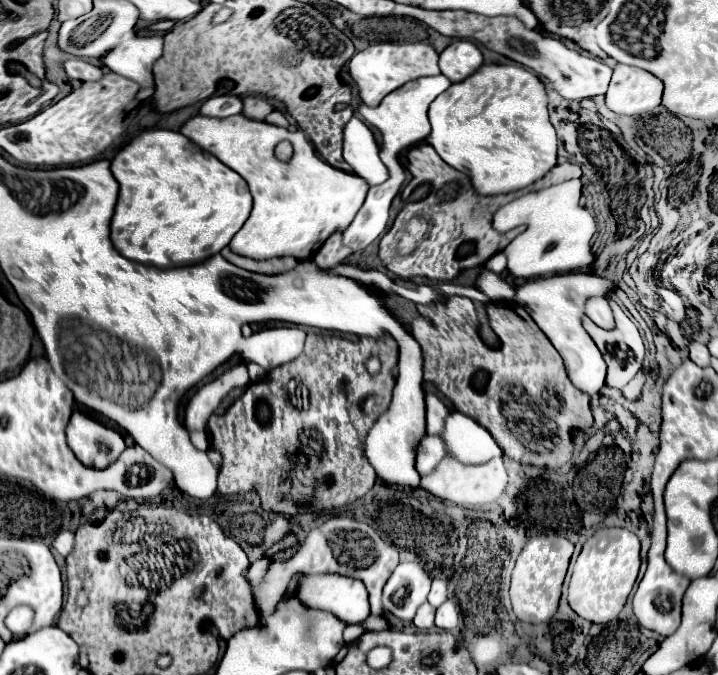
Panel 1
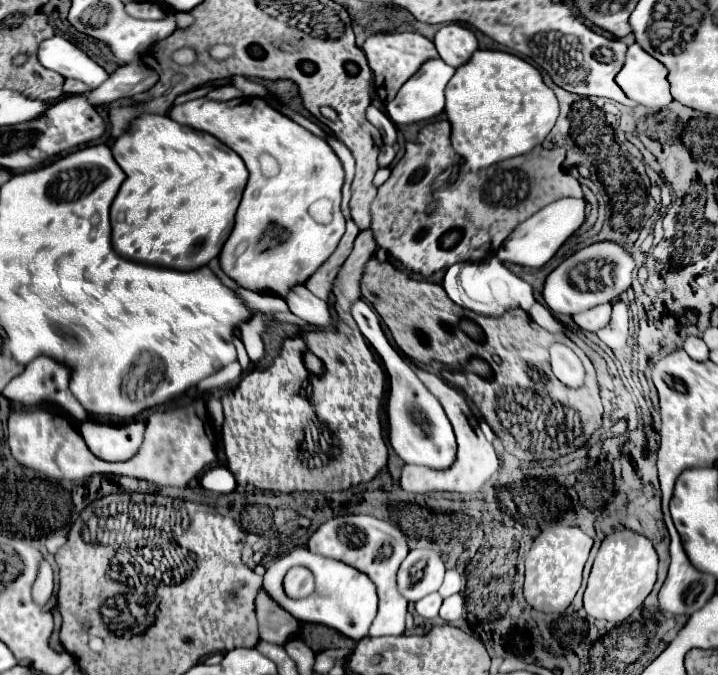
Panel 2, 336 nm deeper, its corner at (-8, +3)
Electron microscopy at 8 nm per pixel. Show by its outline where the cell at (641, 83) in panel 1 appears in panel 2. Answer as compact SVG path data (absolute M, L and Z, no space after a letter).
M632 44L626 52L626 64L616 76L616 82L624 94L650 108L666 108L674 98L670 94L668 70L652 54L644 52L638 44Z

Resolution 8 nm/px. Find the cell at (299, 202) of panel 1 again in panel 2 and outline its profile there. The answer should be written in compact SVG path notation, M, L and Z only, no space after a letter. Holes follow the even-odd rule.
M242 96L226 102L196 98L172 106L168 116L184 126L224 140L224 144L244 160L250 172L236 212L234 230L220 252L220 268L224 274L246 290L270 292L280 298L286 298L296 284L306 284L332 256L346 230L340 212L344 168L332 146L274 110L264 98ZM262 152L278 160L278 176L264 178L260 174L258 156ZM318 200L332 202L330 222L316 222L310 216L308 210Z

